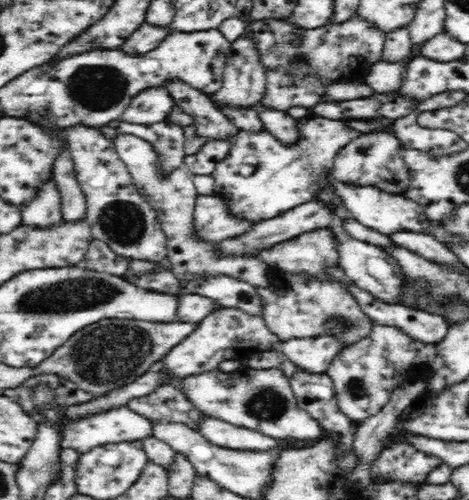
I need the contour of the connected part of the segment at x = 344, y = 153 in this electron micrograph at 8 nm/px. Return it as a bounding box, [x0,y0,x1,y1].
[331,130,410,195]

